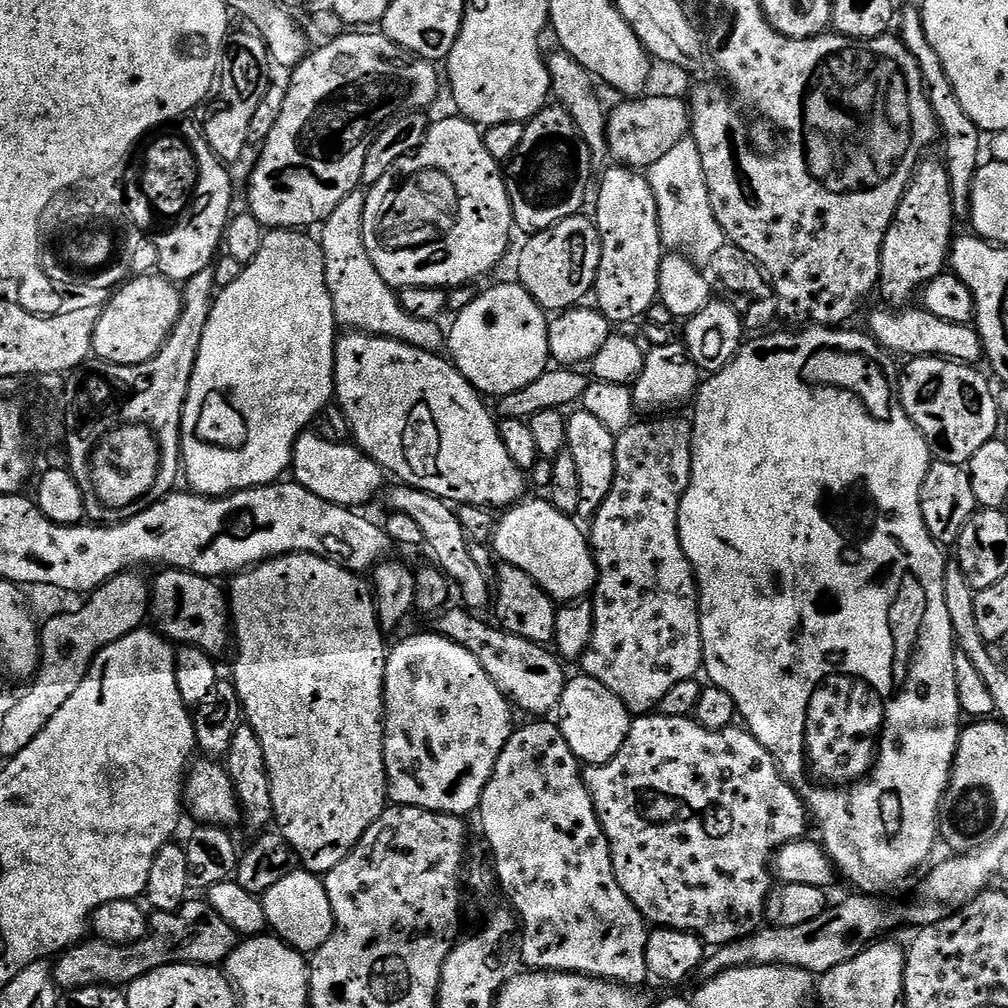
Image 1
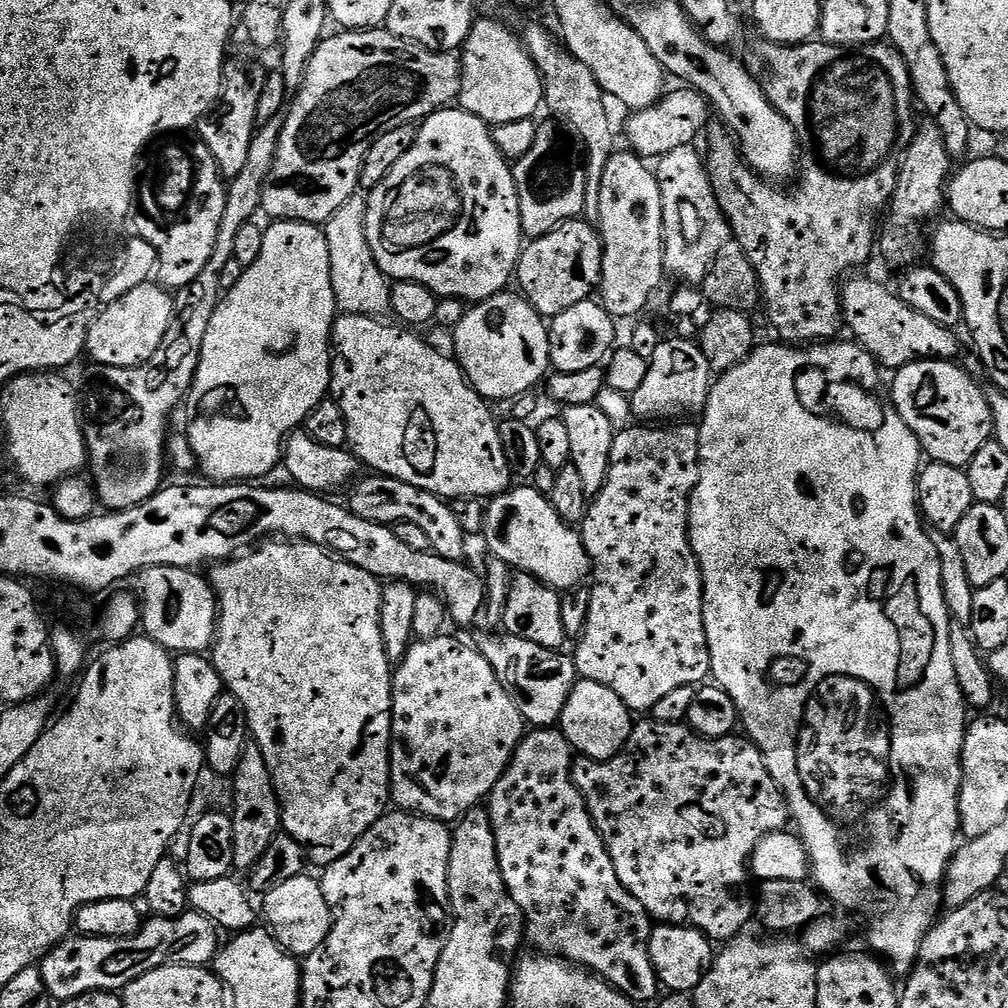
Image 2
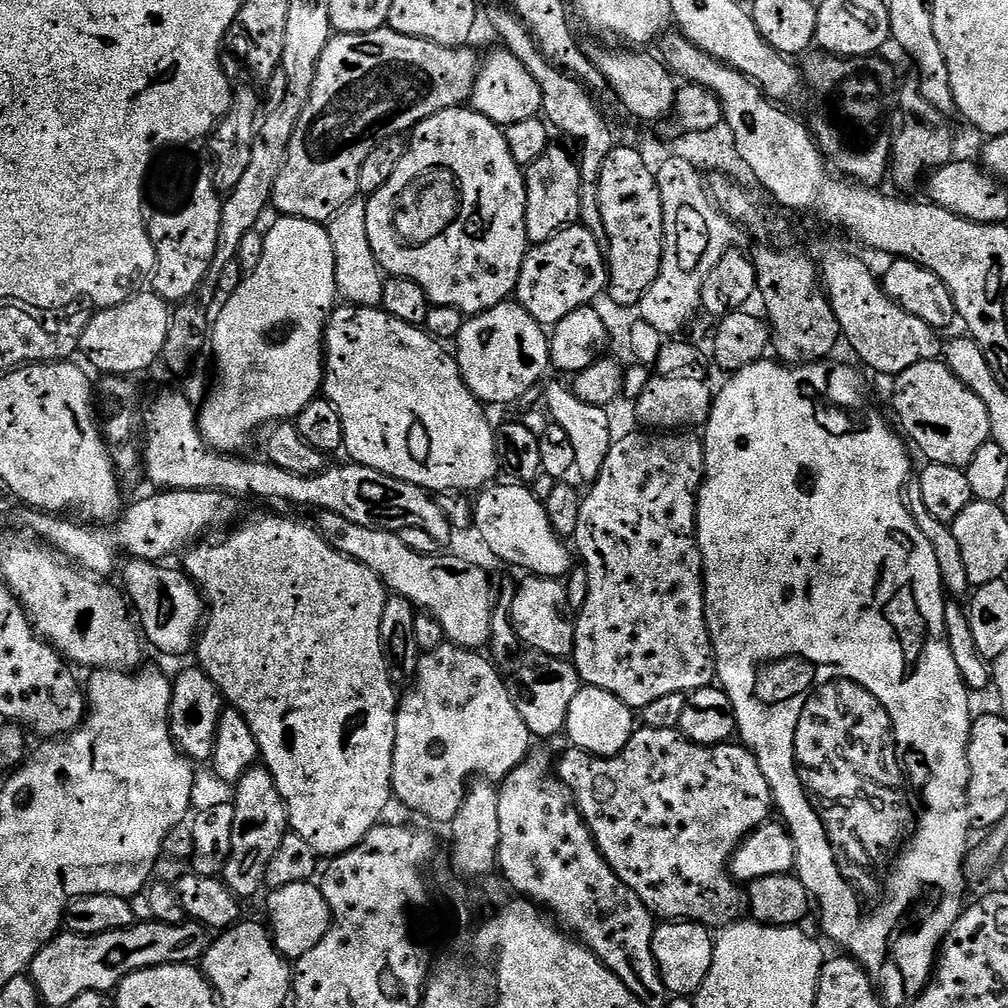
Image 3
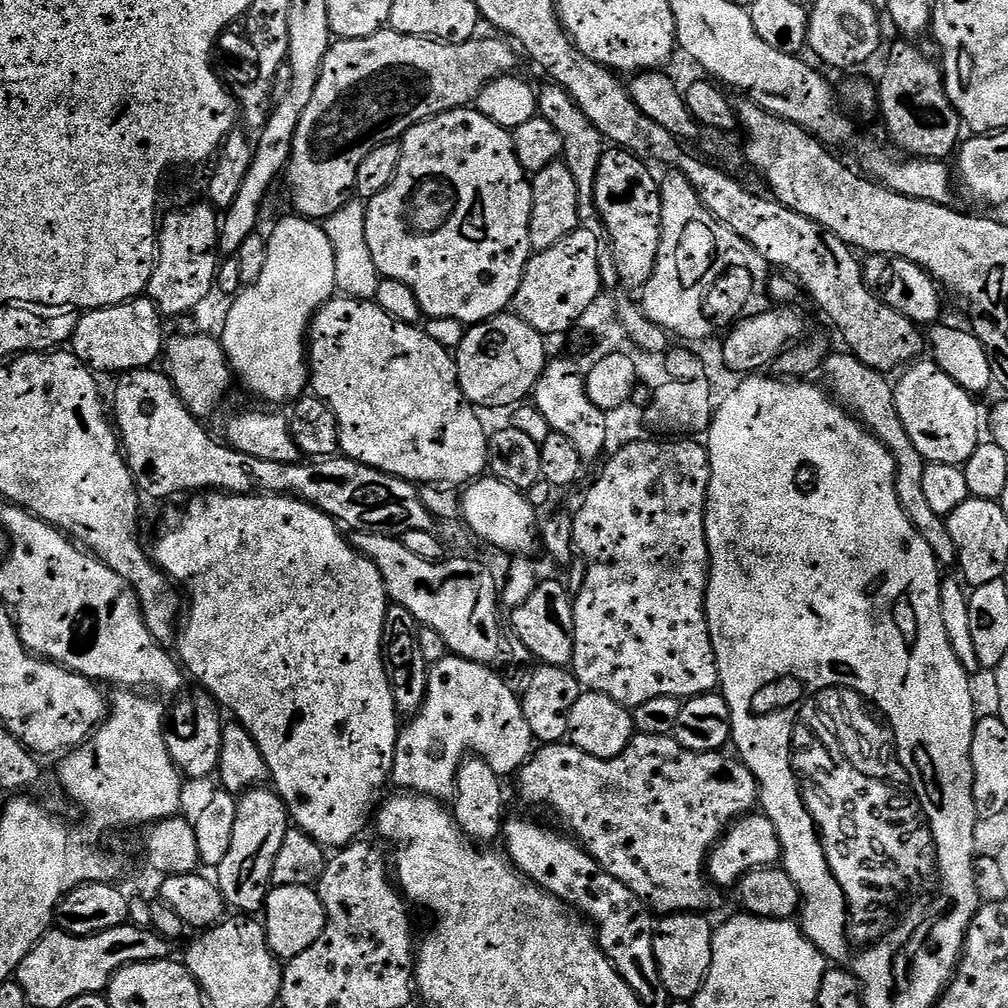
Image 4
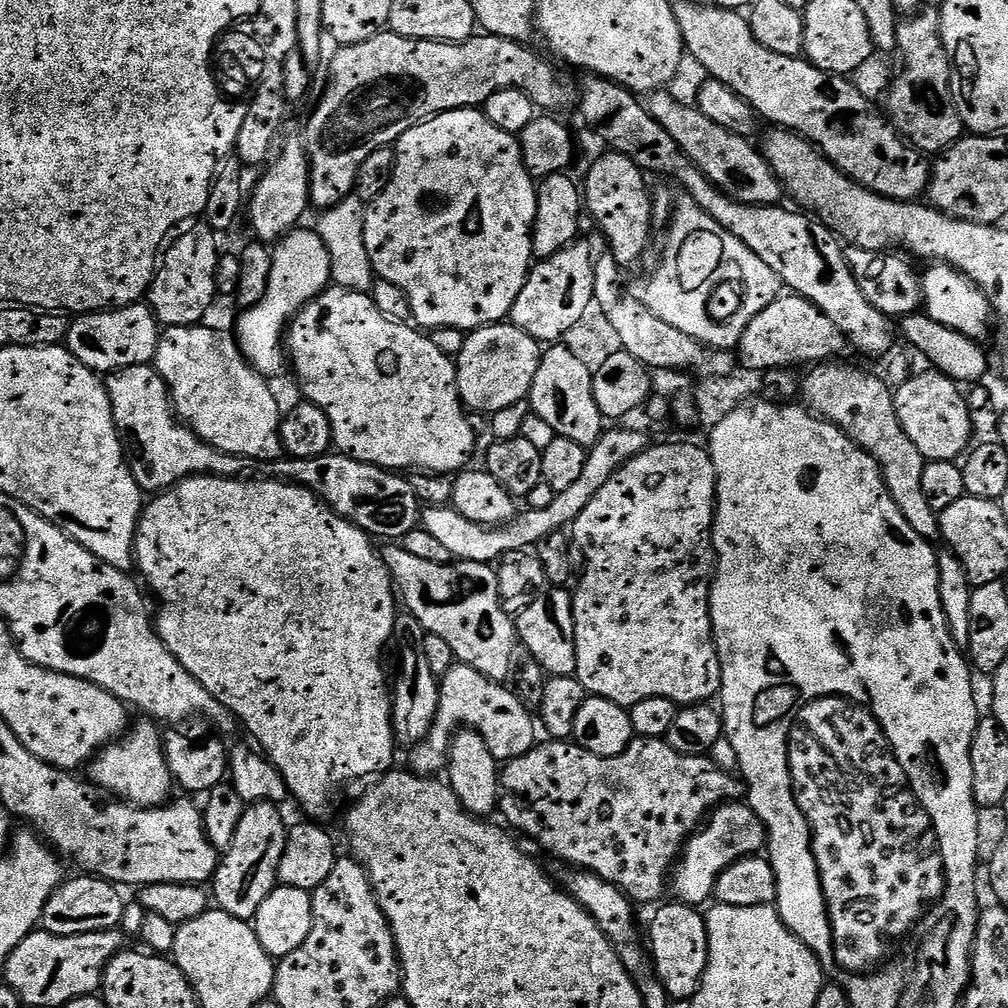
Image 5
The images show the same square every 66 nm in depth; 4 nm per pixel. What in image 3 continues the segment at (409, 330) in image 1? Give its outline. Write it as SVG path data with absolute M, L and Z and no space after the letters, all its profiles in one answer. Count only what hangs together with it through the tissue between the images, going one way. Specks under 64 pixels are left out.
M364 198L351 200L338 214L327 221L330 242L334 246L334 270L336 291L341 301L358 308L378 308L382 305L385 273L376 261L370 246L370 234L366 234L366 210L368 201Z

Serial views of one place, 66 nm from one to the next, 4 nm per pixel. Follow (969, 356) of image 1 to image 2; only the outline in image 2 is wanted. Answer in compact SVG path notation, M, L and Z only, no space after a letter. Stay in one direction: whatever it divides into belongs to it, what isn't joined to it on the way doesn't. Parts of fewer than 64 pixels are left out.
M849 279L842 288L844 306L844 324L853 332L855 343L871 354L877 365L884 364L889 370L895 370L914 363L915 360L957 359L960 352L960 340L953 329L942 326L926 314L918 314L892 289L876 280Z

